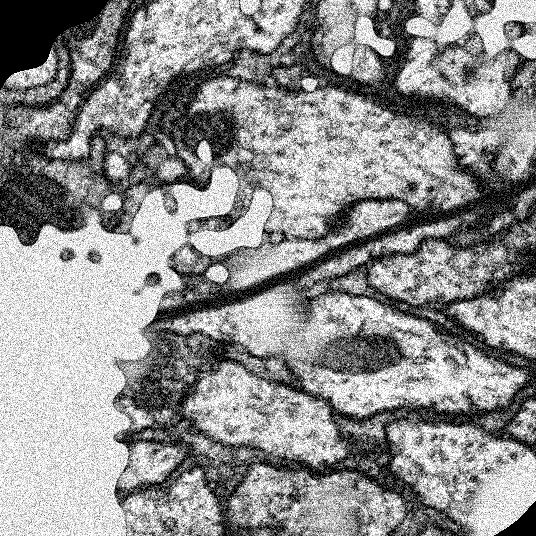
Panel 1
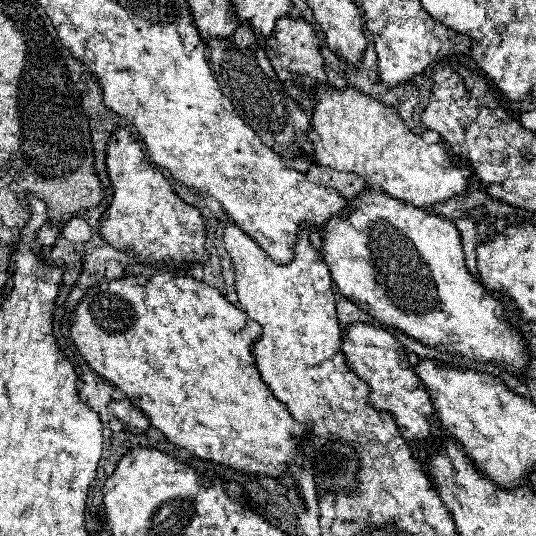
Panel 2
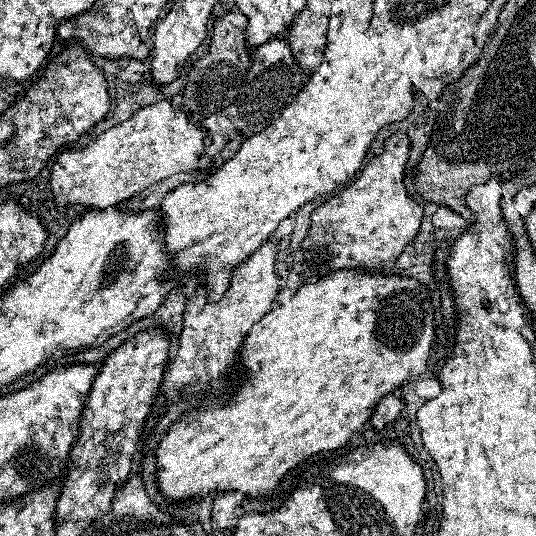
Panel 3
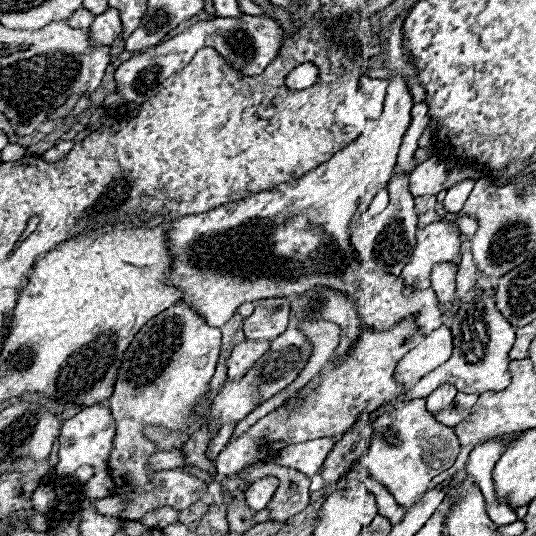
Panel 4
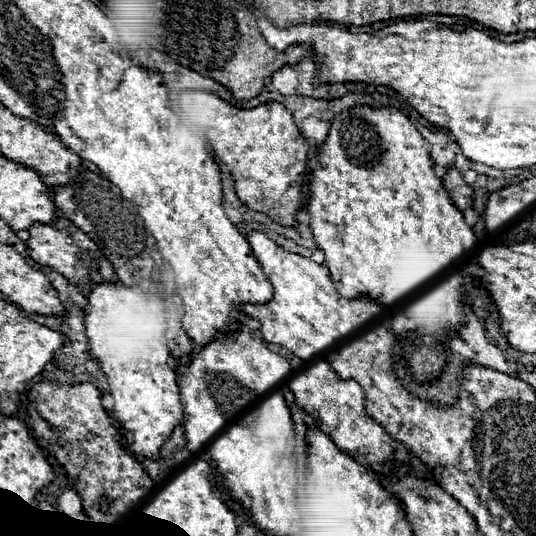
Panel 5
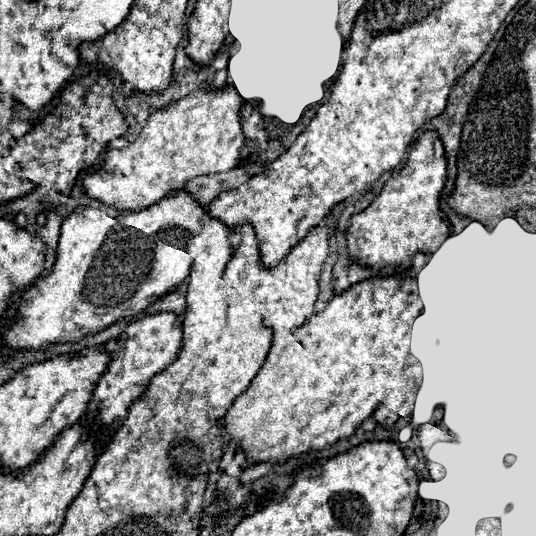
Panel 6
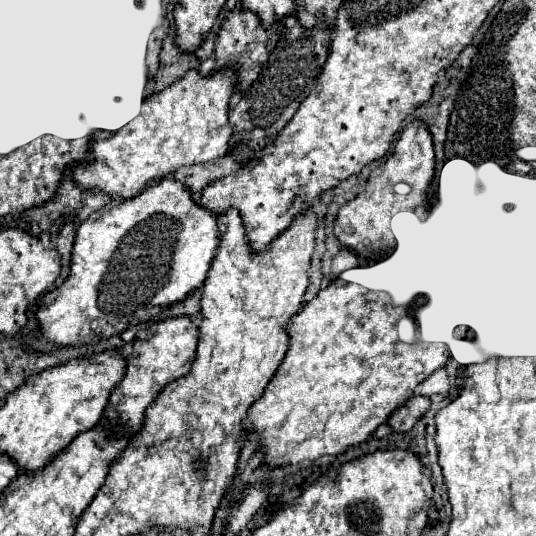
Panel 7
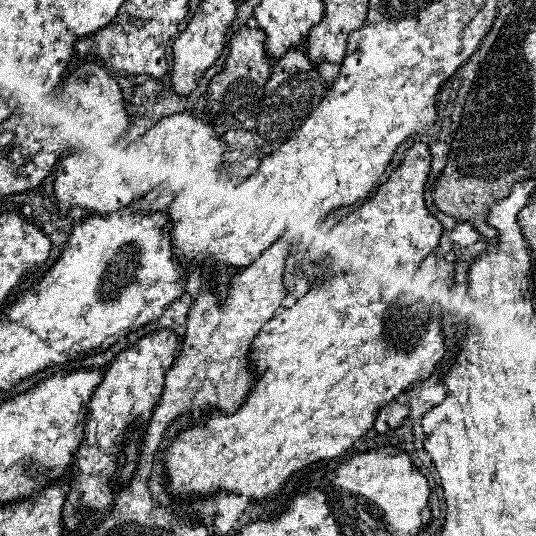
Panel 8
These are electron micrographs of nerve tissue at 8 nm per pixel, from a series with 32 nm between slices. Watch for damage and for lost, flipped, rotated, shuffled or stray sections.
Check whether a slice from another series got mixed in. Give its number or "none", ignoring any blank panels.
4

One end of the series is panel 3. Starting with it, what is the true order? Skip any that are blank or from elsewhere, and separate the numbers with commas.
3, 8, 1, 5, 2, 6, 7

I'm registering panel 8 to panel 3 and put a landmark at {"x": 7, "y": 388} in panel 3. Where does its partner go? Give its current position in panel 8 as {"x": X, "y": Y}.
{"x": 10, "y": 396}

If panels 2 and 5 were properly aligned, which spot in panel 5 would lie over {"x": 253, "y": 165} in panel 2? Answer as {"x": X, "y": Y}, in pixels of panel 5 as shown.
{"x": 179, "y": 236}

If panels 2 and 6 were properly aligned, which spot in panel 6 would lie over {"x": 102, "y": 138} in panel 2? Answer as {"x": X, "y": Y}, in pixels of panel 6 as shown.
{"x": 447, "y": 146}

